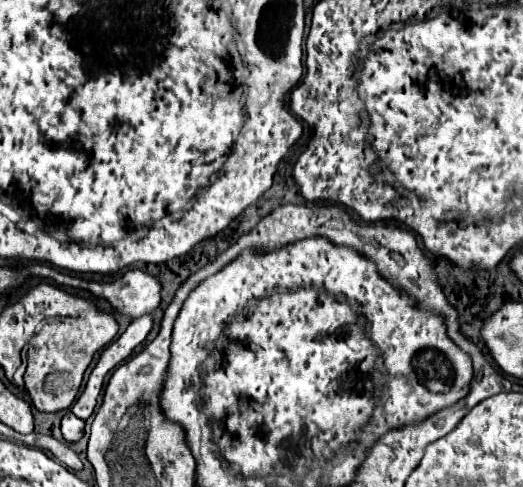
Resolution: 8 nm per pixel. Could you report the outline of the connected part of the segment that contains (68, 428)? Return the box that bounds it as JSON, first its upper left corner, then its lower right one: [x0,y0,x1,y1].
[62,411,84,443]

